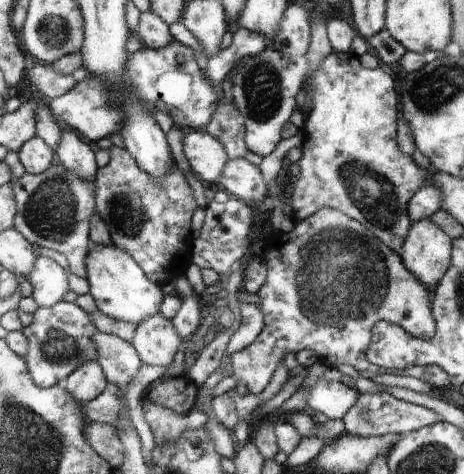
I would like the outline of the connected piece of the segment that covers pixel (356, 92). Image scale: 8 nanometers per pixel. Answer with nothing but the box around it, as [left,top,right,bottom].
[292,51,426,253]

